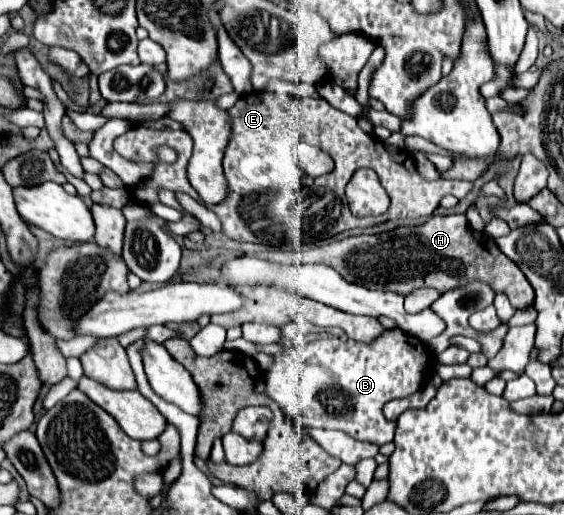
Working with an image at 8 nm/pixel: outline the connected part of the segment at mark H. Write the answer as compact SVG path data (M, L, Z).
M436 215L418 227L400 227L380 235L358 235L334 241L312 251L292 255L294 263L324 263L334 267L346 281L364 285L376 291L392 291L408 295L422 287L434 287L444 293L464 287L472 281L490 285L496 293L508 295L514 309L534 305L534 289L518 269L482 231L474 231L464 215Z

